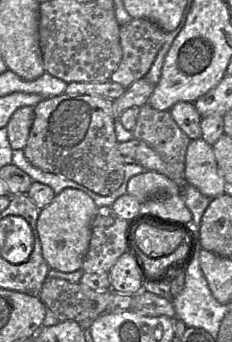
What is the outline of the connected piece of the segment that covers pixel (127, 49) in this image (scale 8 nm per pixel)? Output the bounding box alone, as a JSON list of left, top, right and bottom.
[110,18,166,88]

